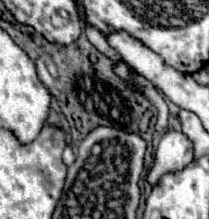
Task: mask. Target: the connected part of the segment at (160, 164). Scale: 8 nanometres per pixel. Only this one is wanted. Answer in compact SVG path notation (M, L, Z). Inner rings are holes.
M169 130L161 136L161 142L155 150L153 166L147 172L147 182L155 186L159 178L167 172L179 172L183 166L193 162L193 144L191 140L177 130Z

